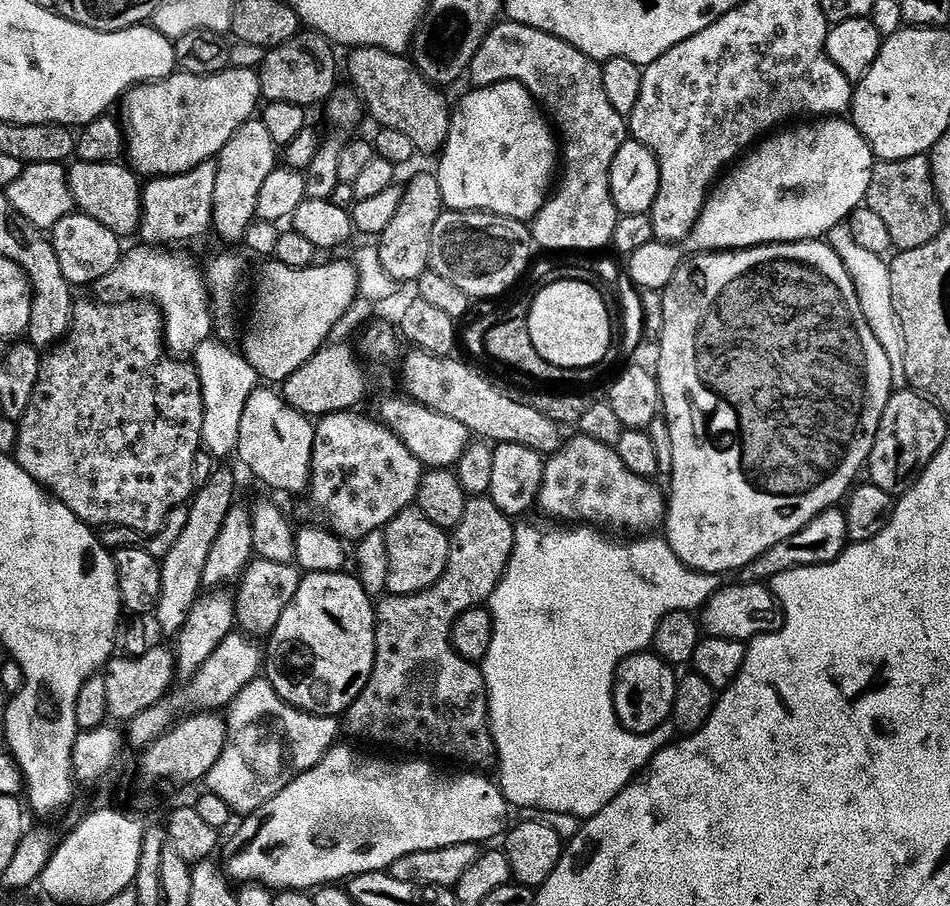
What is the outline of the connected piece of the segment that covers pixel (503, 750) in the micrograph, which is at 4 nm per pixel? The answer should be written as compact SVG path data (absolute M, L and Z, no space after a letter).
M572 526L568 532L540 532L536 528L520 528L516 532L516 545L510 548L508 568L500 585L487 602L492 613L492 641L482 661L484 687L488 693L488 722L492 729L494 756L500 759L498 783L509 805L520 808L541 808L544 812L561 812L564 816L596 818L615 801L620 791L628 787L651 764L652 759L663 748L673 743L674 732L671 727L655 728L653 732L638 734L627 732L616 716L616 707L612 701L612 688L616 685L616 670L627 656L635 656L652 648L652 639L658 630L658 622L671 612L695 613L709 603L722 587L719 575L702 572L695 567L687 568L676 557L676 552L664 540L656 538L636 538L633 544L615 544L603 531L592 526Z

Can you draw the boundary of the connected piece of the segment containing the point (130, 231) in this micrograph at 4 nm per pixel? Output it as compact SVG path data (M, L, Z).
M101 162L91 166L76 166L67 169L68 188L72 191L75 205L83 215L94 218L116 236L135 237L144 218L142 180L127 163L107 164Z

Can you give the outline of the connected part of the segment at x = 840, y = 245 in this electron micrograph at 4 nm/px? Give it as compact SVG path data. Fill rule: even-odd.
M844 230L837 231L831 237L830 243L832 249L838 254L838 258L842 258L842 262L854 282L856 293L858 294L858 302L862 306L862 314L866 318L870 330L878 338L882 350L886 350L892 369L899 369L902 364L900 356L902 333L898 322L898 314L894 310L894 298L892 297L892 287L890 286L892 270L889 261L887 259L884 261L878 253L871 252L866 245L859 244L854 237L847 236Z

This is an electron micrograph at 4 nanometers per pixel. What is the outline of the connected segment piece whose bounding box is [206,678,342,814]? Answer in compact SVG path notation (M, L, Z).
M266 678L252 680L238 693L230 705L236 716L256 716L241 728L233 727L228 733L228 743L206 777L207 791L226 802L233 813L256 814L261 806L270 802L296 776L310 770L337 743L336 735L342 724L334 716L314 716L292 708L274 690Z

